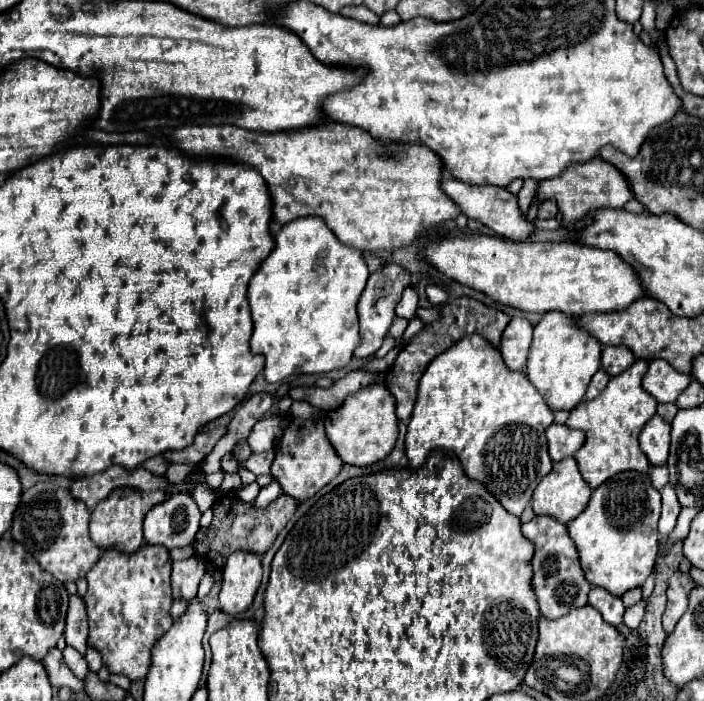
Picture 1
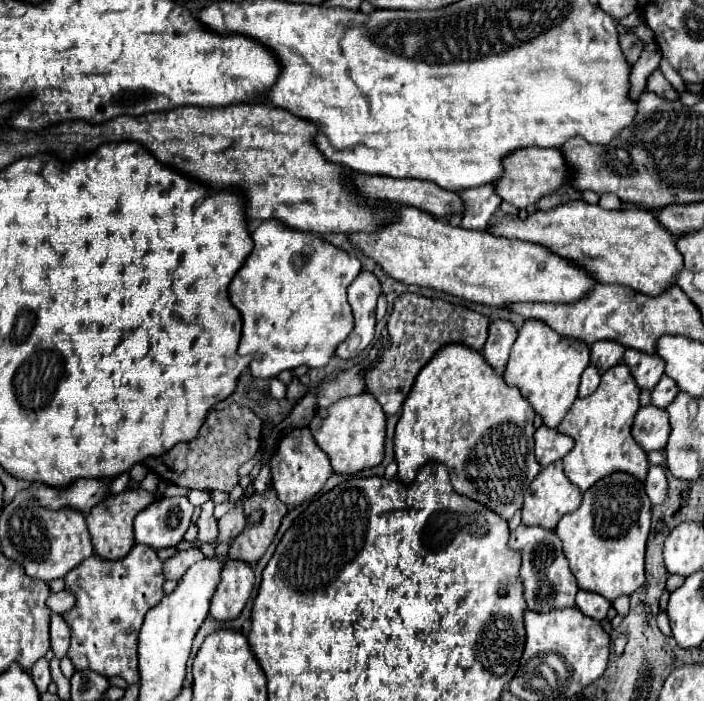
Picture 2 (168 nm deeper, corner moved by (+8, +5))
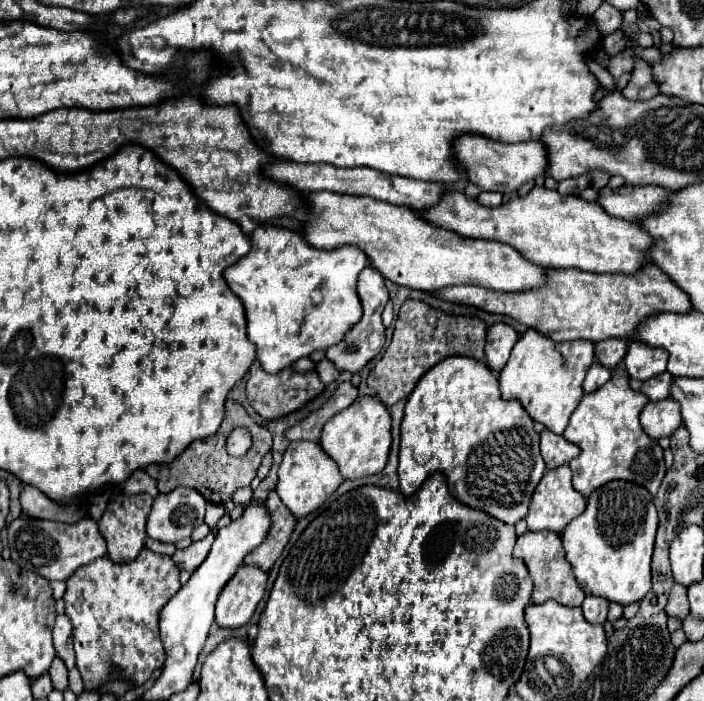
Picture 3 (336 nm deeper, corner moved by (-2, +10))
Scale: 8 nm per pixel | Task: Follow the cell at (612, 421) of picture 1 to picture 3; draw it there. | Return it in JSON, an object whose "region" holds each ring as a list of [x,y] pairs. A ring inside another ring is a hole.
{"region":[[[620,364],[612,378],[598,388],[598,392],[584,394],[578,408],[574,410],[568,428],[564,430],[564,438],[580,446],[580,456],[570,460],[572,468],[572,486],[588,498],[596,488],[612,480],[628,480],[634,484],[642,484],[652,496],[656,496],[664,474],[664,450],[660,444],[650,438],[640,426],[640,412],[646,406],[648,398],[642,392],[636,392],[628,384],[628,374]]]}

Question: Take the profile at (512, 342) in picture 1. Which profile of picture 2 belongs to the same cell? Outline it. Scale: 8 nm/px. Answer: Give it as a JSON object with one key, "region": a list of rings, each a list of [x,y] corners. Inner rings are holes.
{"region":[[[496,319],[490,323],[488,341],[482,349],[482,355],[488,361],[488,365],[492,365],[492,369],[496,369],[496,373],[504,371],[504,365],[508,363],[510,349],[514,345],[516,337],[518,337],[518,329],[514,327],[512,321]]]}

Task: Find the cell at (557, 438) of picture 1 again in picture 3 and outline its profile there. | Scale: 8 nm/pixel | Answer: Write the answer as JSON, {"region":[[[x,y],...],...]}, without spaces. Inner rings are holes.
{"region":[[[544,430],[540,436],[542,436],[540,452],[542,452],[542,458],[544,458],[548,470],[558,468],[562,464],[568,464],[580,452],[580,448],[576,444],[564,440],[562,436],[558,436],[558,434],[550,432],[550,430]]]}

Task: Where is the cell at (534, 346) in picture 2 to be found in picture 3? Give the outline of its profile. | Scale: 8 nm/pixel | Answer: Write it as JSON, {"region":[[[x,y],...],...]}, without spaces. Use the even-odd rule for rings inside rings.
{"region":[[[528,328],[512,348],[506,368],[500,372],[500,392],[504,400],[518,400],[534,422],[544,424],[550,432],[562,434],[568,418],[584,396],[582,382],[595,360],[595,346],[590,340],[552,342],[550,338]]]}

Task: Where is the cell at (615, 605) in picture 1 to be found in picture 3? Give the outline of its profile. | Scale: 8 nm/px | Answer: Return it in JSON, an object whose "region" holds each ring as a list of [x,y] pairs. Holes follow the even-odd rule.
{"region":[[[586,596],[580,608],[582,608],[582,612],[584,612],[584,618],[586,618],[590,624],[604,624],[604,622],[606,622],[608,602],[606,602],[604,598]]]}

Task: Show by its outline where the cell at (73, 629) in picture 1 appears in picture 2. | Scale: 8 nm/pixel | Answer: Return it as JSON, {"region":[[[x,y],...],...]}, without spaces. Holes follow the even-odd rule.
{"region":[[[52,613],[52,621],[50,621],[50,641],[52,641],[52,651],[58,659],[62,659],[68,653],[68,645],[70,645],[70,629],[68,623],[64,621],[64,617],[60,617],[60,613]]]}

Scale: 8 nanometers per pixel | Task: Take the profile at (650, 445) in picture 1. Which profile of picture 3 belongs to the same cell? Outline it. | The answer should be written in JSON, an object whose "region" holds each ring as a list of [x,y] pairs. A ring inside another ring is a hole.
{"region":[[[670,396],[660,402],[648,402],[640,414],[640,422],[642,428],[656,440],[662,436],[672,436],[674,430],[682,424],[678,402]]]}

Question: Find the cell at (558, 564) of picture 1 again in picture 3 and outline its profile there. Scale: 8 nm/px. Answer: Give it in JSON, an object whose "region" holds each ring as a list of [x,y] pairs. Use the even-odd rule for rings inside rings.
{"region":[[[542,530],[542,532],[526,532],[518,538],[514,552],[514,558],[524,560],[530,578],[534,580],[534,592],[532,592],[532,604],[542,604],[546,600],[556,600],[562,606],[580,606],[584,600],[584,592],[574,580],[572,566],[566,564],[566,556],[562,550],[562,540],[560,534]]]}

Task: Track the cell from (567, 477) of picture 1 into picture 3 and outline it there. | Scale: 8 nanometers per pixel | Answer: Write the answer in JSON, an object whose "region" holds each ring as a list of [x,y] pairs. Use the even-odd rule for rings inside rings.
{"region":[[[564,464],[564,466],[558,466],[554,470],[548,470],[538,488],[534,490],[534,496],[532,496],[532,502],[530,502],[530,510],[528,510],[528,516],[526,516],[526,522],[528,522],[528,530],[530,532],[536,532],[536,530],[550,530],[550,532],[556,532],[556,534],[562,534],[562,530],[576,518],[582,514],[586,506],[586,498],[574,490],[572,486],[572,472],[570,472],[570,466]]]}

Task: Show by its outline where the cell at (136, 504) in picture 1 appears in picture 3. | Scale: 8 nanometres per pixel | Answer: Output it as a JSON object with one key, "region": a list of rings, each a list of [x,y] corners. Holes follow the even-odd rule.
{"region":[[[136,494],[136,496],[114,496],[112,502],[106,506],[102,520],[100,520],[100,532],[108,544],[108,558],[114,564],[126,564],[132,562],[138,552],[144,548],[146,542],[146,518],[152,508],[152,498],[148,494]]]}

